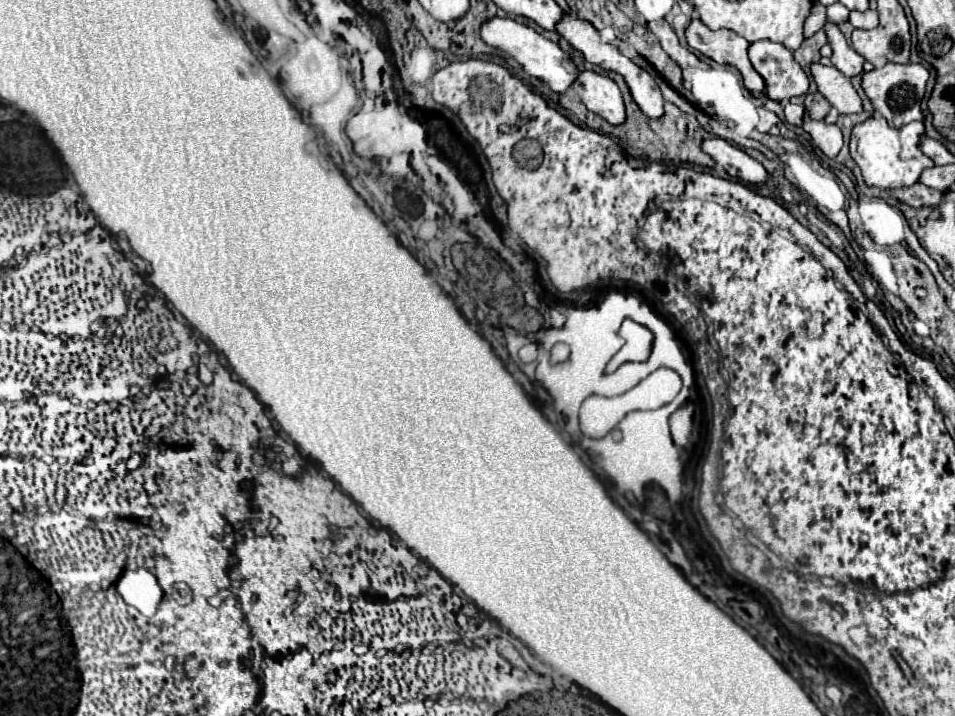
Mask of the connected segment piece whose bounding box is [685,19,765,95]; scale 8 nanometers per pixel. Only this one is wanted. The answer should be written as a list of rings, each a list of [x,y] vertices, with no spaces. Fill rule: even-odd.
[[[699,19],[691,21],[691,25],[685,31],[685,39],[687,39],[689,47],[701,51],[705,57],[709,57],[717,63],[727,63],[727,65],[737,67],[743,75],[745,87],[753,95],[759,95],[765,91],[763,77],[759,77],[759,73],[755,73],[755,67],[751,65],[751,61],[747,57],[747,49],[751,45],[747,39],[739,37],[737,33],[731,33],[731,29],[711,31]]]

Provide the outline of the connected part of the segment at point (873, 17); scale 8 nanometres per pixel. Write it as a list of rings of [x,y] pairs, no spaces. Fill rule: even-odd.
[[[853,11],[851,17],[849,17],[849,23],[857,29],[873,29],[877,27],[879,23],[879,17],[877,17],[877,11],[865,11],[865,13],[859,13],[859,11]]]

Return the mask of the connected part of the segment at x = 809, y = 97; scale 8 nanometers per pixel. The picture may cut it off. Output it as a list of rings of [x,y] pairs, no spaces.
[[[807,93],[805,95],[805,109],[807,109],[811,119],[823,121],[827,117],[831,105],[829,105],[829,101],[821,93]]]

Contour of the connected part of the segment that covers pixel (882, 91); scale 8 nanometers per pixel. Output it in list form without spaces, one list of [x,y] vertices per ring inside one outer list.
[[[887,63],[885,67],[881,67],[881,71],[869,71],[863,75],[863,91],[871,99],[875,111],[881,113],[891,127],[899,127],[915,119],[923,119],[921,101],[925,99],[925,93],[927,93],[925,89],[927,81],[929,81],[929,71],[923,65]]]

